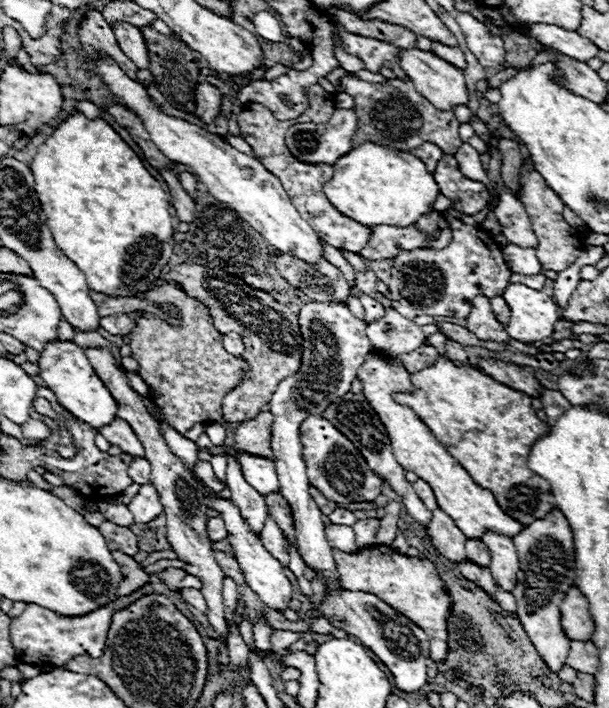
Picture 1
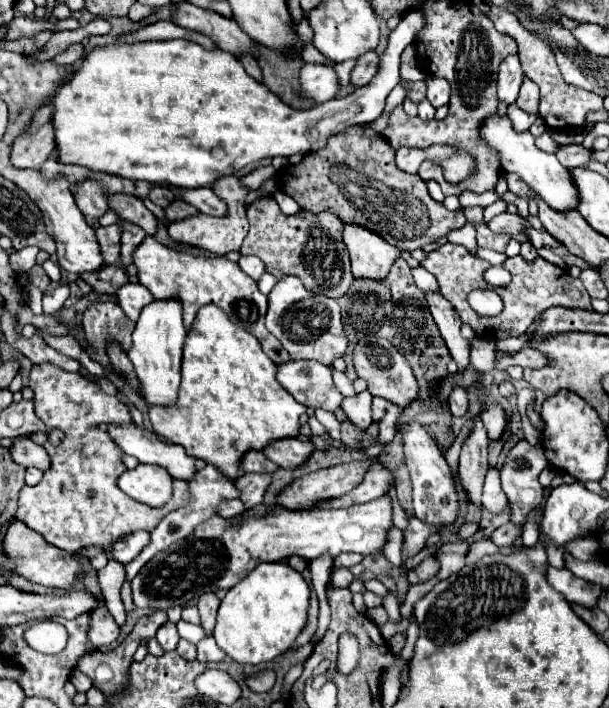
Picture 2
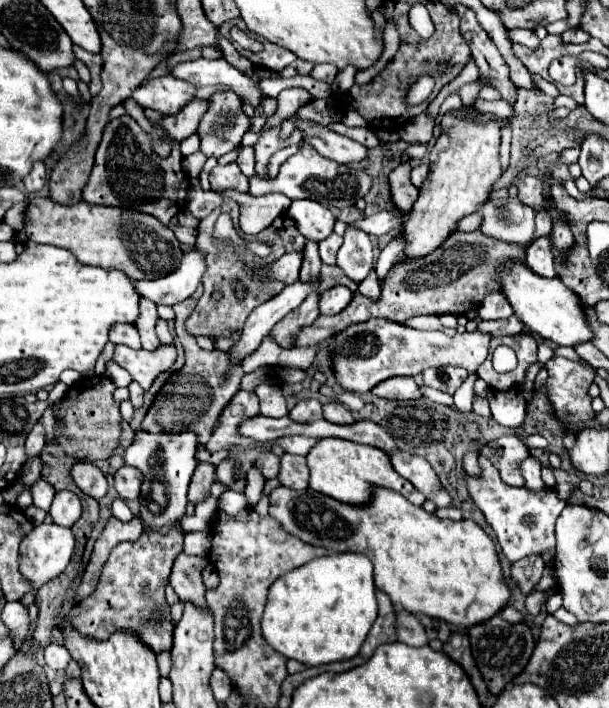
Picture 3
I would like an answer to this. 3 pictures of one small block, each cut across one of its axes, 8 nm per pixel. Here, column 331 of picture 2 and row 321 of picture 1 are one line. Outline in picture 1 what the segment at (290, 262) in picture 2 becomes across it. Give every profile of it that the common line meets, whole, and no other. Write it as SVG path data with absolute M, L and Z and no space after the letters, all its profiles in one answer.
M180 264L174 266L170 274L164 274L154 286L160 286L168 280L178 282L190 296L198 298L210 312L212 322L220 334L236 332L244 338L246 350L242 352L248 372L242 382L230 390L224 398L224 420L226 422L244 422L254 418L264 404L270 402L278 382L290 374L296 374L302 360L302 334L298 326L298 316L280 302L264 292L248 286L242 278L228 274L220 268L208 268L200 264Z

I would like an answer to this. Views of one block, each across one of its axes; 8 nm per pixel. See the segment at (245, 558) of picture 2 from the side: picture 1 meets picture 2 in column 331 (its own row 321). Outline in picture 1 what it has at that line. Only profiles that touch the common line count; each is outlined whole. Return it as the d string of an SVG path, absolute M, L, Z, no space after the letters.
M510 284L502 298L506 298L512 312L506 324L506 332L512 340L522 344L544 342L552 334L552 324L560 318L552 296L524 284Z

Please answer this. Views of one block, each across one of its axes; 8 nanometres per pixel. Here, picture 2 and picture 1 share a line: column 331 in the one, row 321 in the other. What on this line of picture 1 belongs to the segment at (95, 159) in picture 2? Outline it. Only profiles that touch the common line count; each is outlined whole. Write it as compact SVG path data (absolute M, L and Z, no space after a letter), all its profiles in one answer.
M132 312L132 314L114 314L114 316L104 316L100 318L100 326L114 334L114 336L126 336L132 332L132 328L136 326L136 316L144 316L144 312Z

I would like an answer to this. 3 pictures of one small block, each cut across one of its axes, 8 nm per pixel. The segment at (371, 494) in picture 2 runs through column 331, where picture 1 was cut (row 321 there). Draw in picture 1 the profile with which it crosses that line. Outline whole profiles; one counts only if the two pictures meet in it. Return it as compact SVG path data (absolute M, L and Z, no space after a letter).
M494 296L494 298L490 298L490 304L492 304L492 310L494 310L496 318L506 326L508 320L510 320L510 308L508 308L506 300L502 296Z

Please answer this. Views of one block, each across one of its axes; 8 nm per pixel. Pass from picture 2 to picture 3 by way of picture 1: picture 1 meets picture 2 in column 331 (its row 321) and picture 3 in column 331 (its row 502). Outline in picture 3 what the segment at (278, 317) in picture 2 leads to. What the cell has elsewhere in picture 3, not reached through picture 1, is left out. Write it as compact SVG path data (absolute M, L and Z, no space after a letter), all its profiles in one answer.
M334 286L332 290L326 290L320 294L320 312L322 314L340 314L352 300L352 292L344 286Z

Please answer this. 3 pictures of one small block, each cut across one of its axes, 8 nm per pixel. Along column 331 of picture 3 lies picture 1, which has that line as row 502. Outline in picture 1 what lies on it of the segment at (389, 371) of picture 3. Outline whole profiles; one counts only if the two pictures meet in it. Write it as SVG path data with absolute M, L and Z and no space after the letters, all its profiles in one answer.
M306 418L300 426L300 438L302 438L302 452L306 462L306 476L308 482L318 488L326 498L334 498L334 502L370 502L374 500L382 488L382 478L372 472L360 454L360 450L342 434L338 432L326 418Z

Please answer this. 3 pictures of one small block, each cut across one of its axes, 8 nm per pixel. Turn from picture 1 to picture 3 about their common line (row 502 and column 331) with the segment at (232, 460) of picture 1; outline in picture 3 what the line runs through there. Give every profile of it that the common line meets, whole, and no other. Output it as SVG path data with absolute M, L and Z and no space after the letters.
M332 234L324 242L320 242L320 258L324 264L336 264L336 252L342 246L342 236Z

